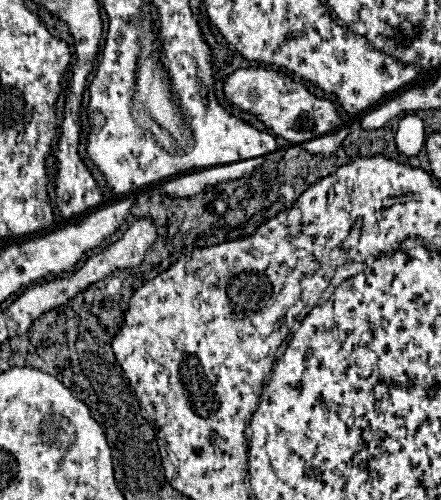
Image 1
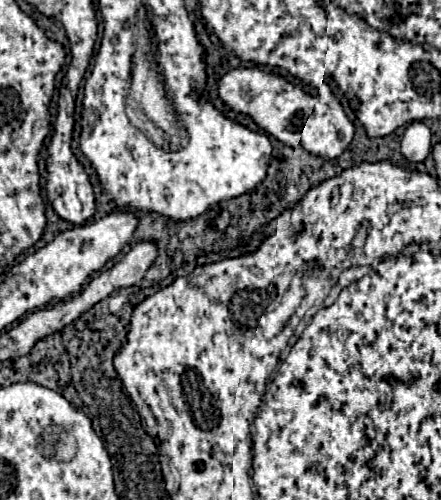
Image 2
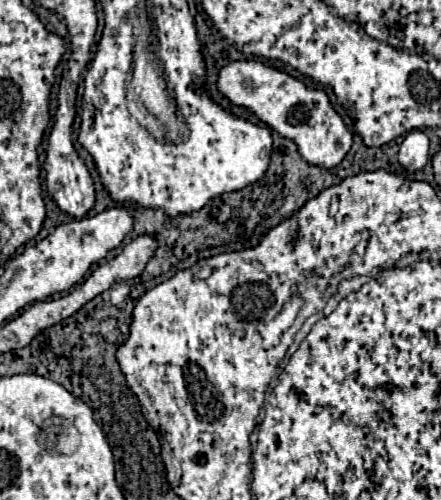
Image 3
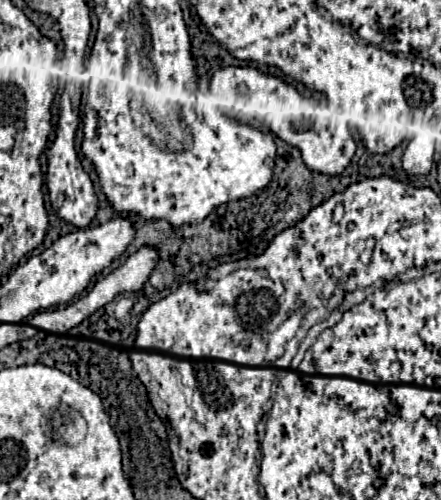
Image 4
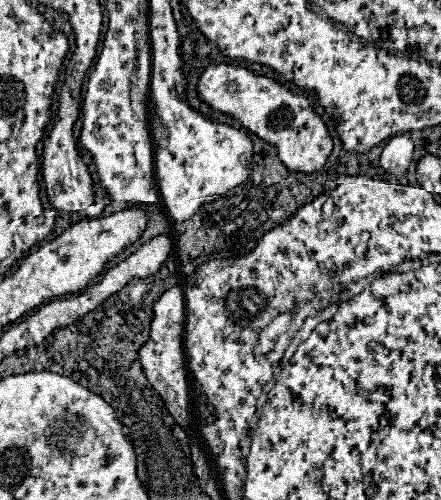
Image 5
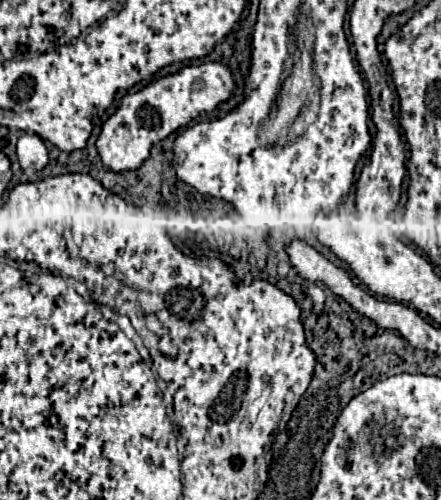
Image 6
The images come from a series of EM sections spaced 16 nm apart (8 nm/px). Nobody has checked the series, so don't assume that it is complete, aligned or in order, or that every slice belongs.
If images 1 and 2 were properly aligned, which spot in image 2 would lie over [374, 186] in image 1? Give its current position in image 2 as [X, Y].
[379, 190]

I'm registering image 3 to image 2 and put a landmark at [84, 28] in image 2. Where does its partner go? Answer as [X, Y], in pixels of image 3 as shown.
[85, 20]

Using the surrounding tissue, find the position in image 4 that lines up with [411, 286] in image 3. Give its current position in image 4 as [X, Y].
[415, 299]

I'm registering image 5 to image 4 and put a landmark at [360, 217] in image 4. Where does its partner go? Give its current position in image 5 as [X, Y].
[351, 212]

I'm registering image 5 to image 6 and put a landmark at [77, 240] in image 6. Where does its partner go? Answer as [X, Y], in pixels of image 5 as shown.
[356, 242]

